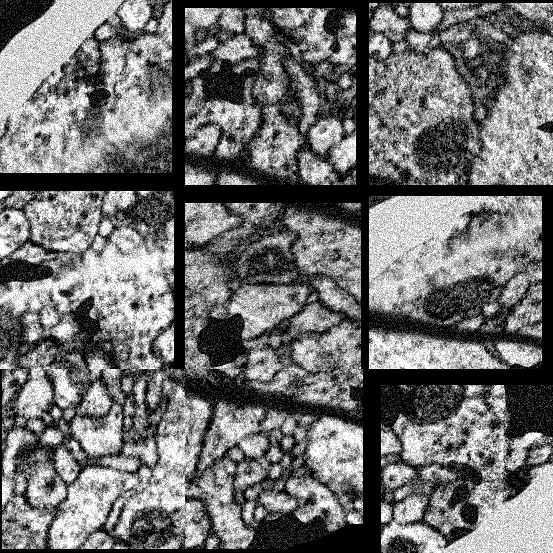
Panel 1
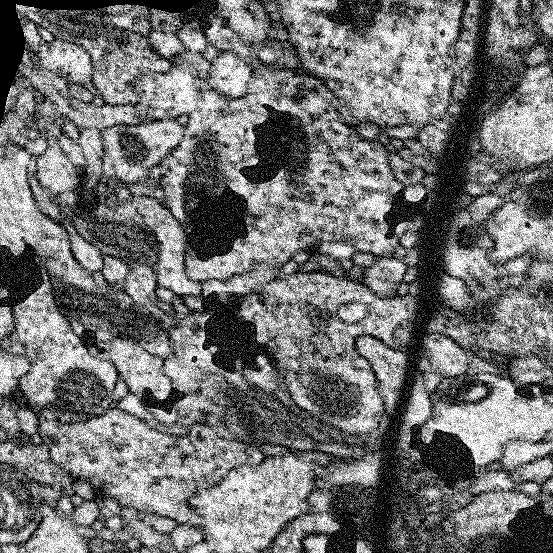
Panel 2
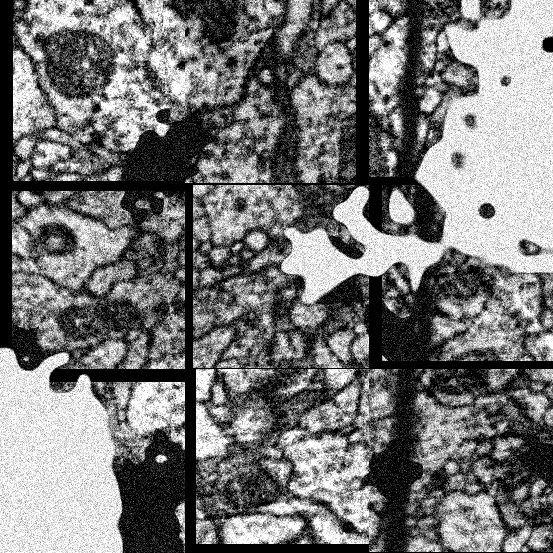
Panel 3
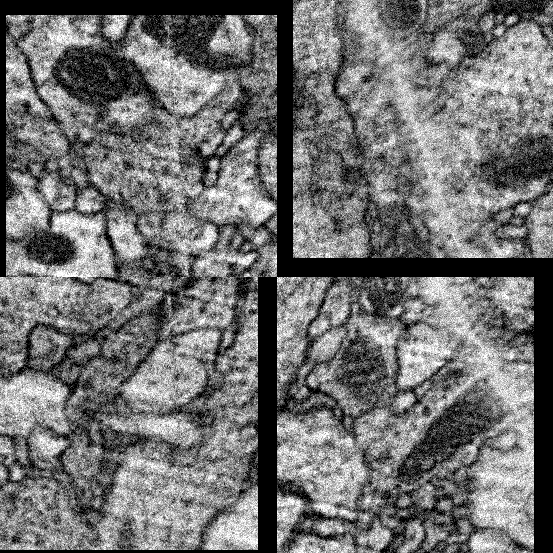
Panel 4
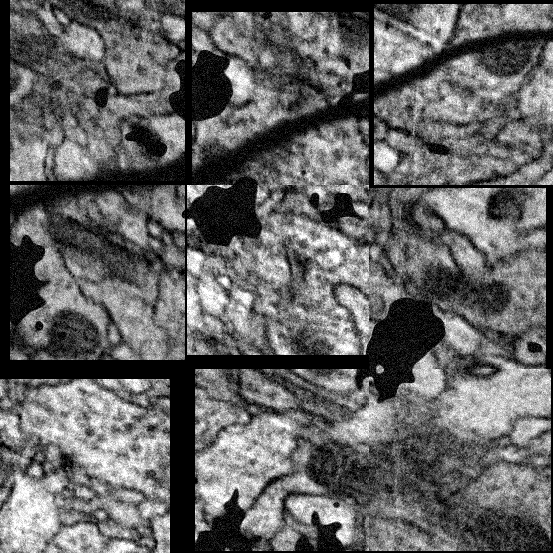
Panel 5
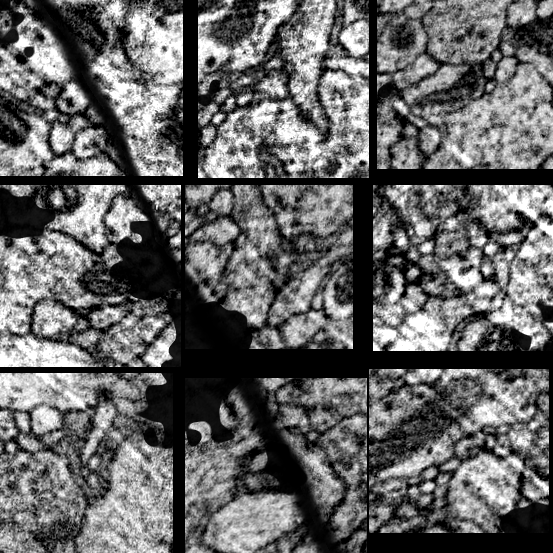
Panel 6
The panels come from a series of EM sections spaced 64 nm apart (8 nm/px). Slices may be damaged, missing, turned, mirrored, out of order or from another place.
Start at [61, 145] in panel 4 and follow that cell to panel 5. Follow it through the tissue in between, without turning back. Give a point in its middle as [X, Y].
[514, 133]

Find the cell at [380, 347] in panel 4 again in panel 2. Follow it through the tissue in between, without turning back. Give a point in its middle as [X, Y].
[192, 409]

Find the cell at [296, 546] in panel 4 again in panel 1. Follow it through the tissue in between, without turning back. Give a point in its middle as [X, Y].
[344, 356]

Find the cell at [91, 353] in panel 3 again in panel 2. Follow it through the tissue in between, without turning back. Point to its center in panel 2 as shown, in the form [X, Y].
[433, 353]

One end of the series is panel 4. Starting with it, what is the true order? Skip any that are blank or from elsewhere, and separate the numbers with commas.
4, 6, 1, 3, 5, 2

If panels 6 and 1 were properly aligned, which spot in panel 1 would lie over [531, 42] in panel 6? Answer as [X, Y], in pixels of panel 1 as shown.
[128, 225]

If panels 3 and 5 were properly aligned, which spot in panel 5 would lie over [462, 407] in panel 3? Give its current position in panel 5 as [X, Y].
[48, 386]

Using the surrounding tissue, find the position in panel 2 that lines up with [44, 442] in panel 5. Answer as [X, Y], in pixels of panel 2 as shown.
[74, 475]

